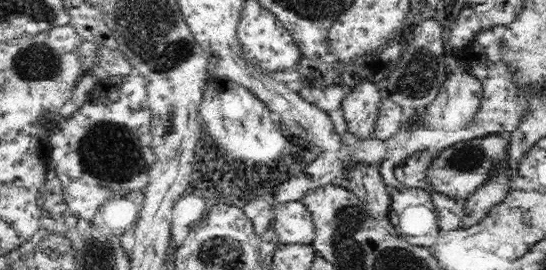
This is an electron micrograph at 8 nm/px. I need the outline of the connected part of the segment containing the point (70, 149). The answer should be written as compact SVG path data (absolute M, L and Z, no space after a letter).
M133 73L99 81L79 111L71 118L60 119L52 133L50 159L54 159L55 172L61 181L71 218L101 220L106 217L112 201L146 189L147 173L155 161L151 118L144 79Z

